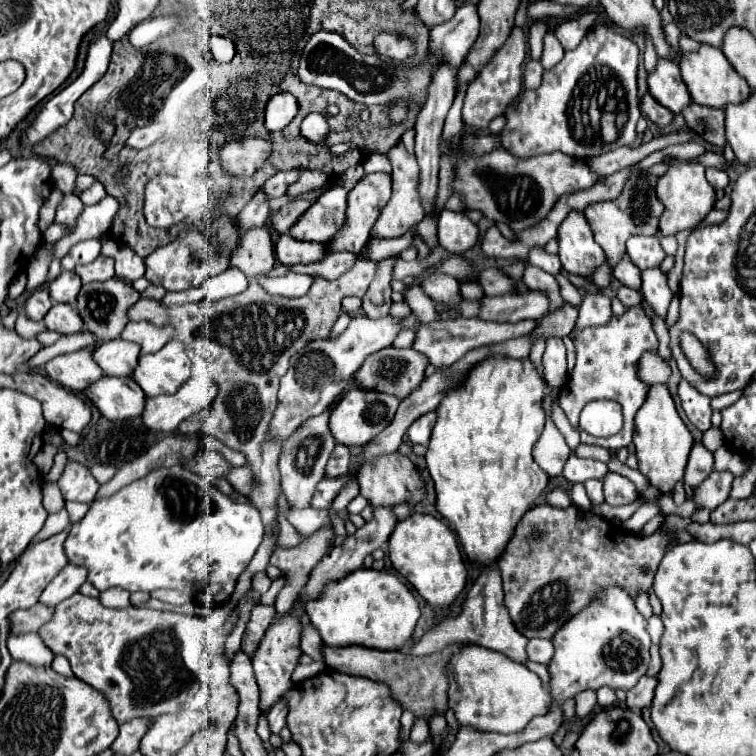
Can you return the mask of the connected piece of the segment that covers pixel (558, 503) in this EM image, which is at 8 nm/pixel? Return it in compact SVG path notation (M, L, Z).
M562 486L550 488L550 490L546 492L544 502L546 502L548 506L552 506L552 508L568 508L568 506L572 506L572 498L568 496L568 490L562 488Z

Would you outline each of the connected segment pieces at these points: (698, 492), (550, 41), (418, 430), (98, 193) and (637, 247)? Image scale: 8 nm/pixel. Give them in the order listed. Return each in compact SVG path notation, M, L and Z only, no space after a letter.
M712 472L696 490L694 490L694 502L698 504L698 512L692 516L694 522L708 522L710 510L714 510L718 504L722 504L730 496L734 474L730 472Z
M548 32L544 36L544 70L554 68L554 64L558 64L562 60L562 56L564 56L564 48L556 40L556 36L552 32Z
M428 412L426 416L420 416L420 418L408 428L408 438L410 438L414 444L426 446L428 440L430 440L430 432L432 432L432 428L434 428L434 422L436 422L436 412Z
M96 180L90 188L86 188L86 190L80 194L80 200L82 200L84 204L96 204L96 202L100 202L104 196L106 196L104 186Z
M632 236L626 242L630 260L640 268L658 268L660 262L666 258L666 252L662 250L656 236Z

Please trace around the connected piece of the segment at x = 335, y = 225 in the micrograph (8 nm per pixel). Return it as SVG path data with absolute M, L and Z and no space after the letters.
M363 162L344 170L340 176L336 176L334 186L324 192L310 210L300 216L300 220L290 228L290 236L296 240L308 240L308 242L320 242L330 240L346 222L346 200L350 190L358 180L364 176Z

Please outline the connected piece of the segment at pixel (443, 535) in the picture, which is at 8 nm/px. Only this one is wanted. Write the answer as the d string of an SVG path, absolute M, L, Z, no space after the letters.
M414 512L400 520L388 540L388 556L392 566L414 586L414 590L430 602L430 606L448 606L466 586L466 566L454 532L446 522L432 514Z

